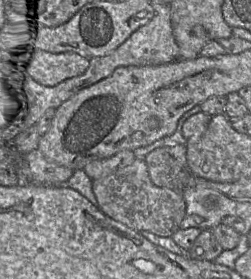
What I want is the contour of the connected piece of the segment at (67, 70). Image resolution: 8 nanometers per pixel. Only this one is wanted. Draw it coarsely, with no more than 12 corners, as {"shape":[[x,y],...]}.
{"shape":[[32,50],[21,70],[54,86],[82,74],[89,59],[74,52]]}

